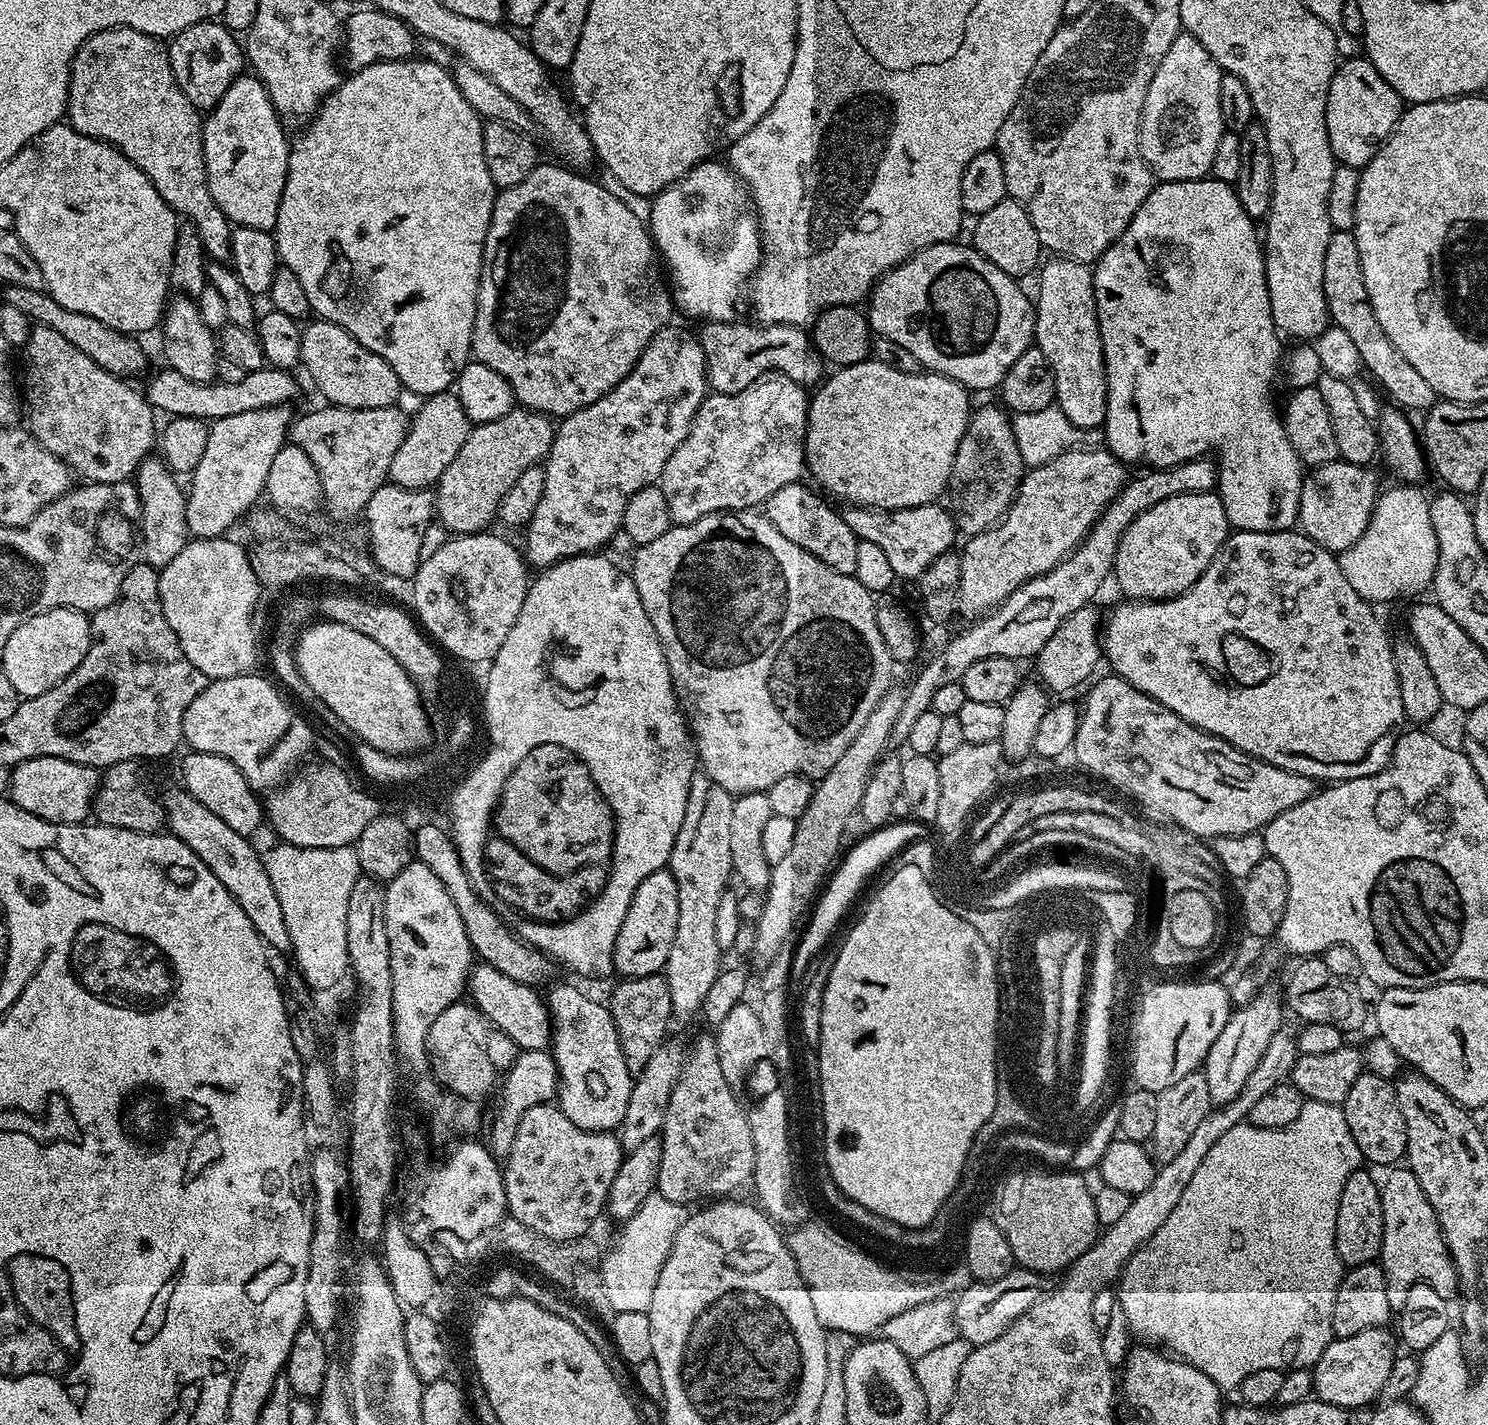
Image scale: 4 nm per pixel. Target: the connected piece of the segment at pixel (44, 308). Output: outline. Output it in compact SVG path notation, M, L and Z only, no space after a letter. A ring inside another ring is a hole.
M4 284L3 303L14 306L17 310L22 310L22 314L26 314L33 325L41 324L50 330L58 330L58 334L62 334L62 338L66 338L66 342L70 342L70 346L78 346L78 350L82 350L82 354L86 354L86 358L90 358L98 366L102 366L102 370L106 370L110 374L121 378L133 378L148 364L148 356L140 349L140 344L135 335L118 332L106 326L102 322L98 322L96 318L90 318L88 314L78 314L74 310L66 310L62 306L58 306L58 302L54 302L54 298L48 295L47 291L39 292L33 288L26 286L14 286L13 284Z

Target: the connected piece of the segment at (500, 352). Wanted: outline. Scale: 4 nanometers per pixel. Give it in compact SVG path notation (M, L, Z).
M537 163L536 168L530 170L530 174L522 178L522 182L518 182L518 186L497 191L490 230L484 243L484 261L472 331L472 356L475 363L490 366L490 370L498 370L498 374L502 374L502 378L510 382L510 390L516 395L516 404L519 407L530 412L543 412L549 418L563 418L574 414L614 390L614 386L618 386L618 382L622 382L622 378L630 374L642 350L646 350L650 338L654 338L654 334L658 334L658 330L671 321L668 319L674 313L672 293L662 275L662 264L649 229L645 221L634 214L631 203L625 198L614 198L610 190L601 186L599 179L591 180L588 174L556 164Z

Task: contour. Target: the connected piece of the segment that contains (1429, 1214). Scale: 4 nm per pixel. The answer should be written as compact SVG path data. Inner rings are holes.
M1396 1166L1389 1172L1392 1173L1380 1184L1384 1233L1378 1257L1386 1278L1386 1298L1390 1298L1393 1310L1399 1310L1406 1306L1406 1294L1415 1284L1425 1284L1438 1290L1438 1294L1445 1298L1452 1298L1462 1281L1444 1241L1444 1231L1440 1228L1436 1212L1426 1194L1422 1194L1422 1186L1411 1168Z

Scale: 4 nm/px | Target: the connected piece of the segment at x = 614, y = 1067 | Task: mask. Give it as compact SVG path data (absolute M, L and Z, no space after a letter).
M572 984L550 989L546 1003L553 1018L550 1051L560 1072L558 1106L562 1114L587 1132L611 1133L619 1129L622 1118L626 1118L634 1074L626 1066L626 1058L622 1058L618 1030L607 1003L599 1004Z

